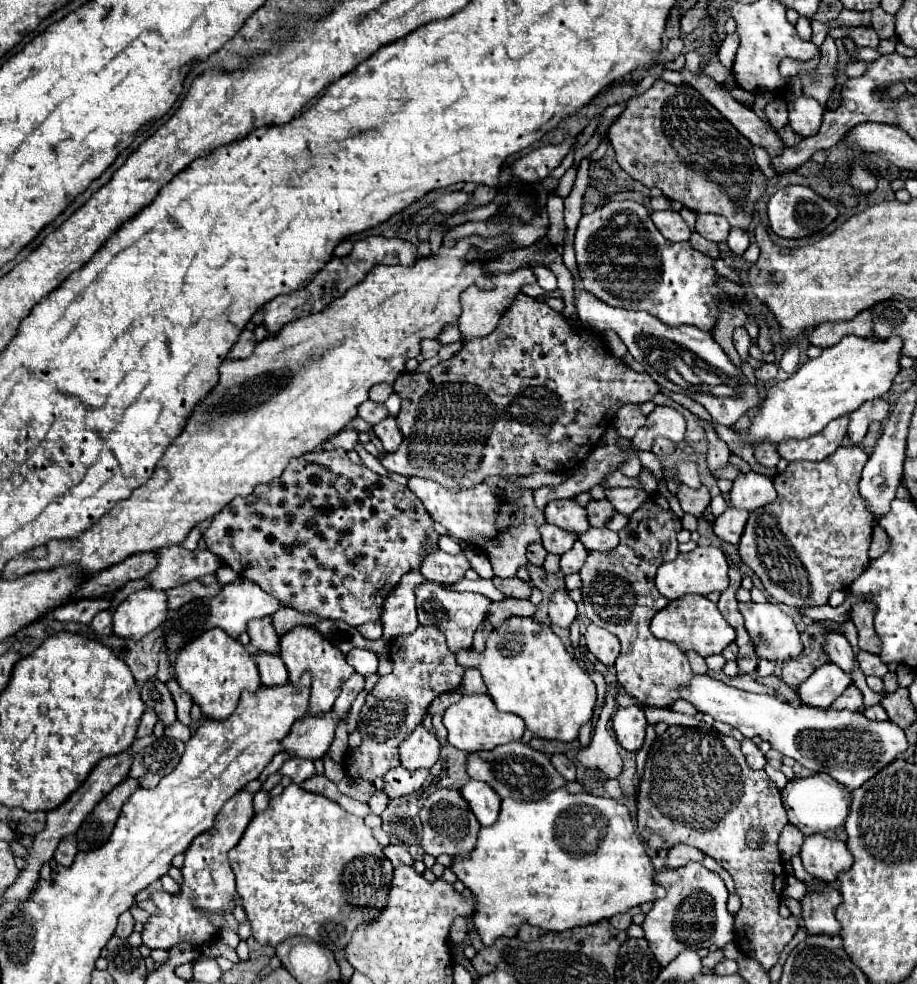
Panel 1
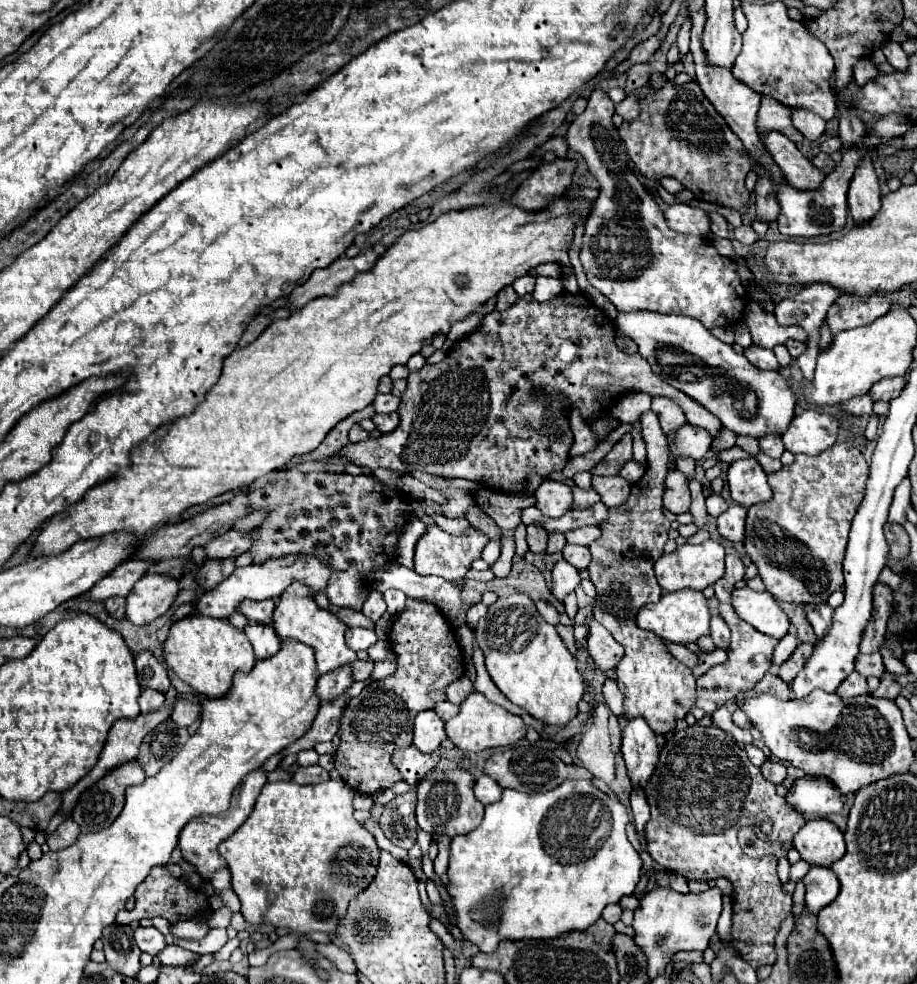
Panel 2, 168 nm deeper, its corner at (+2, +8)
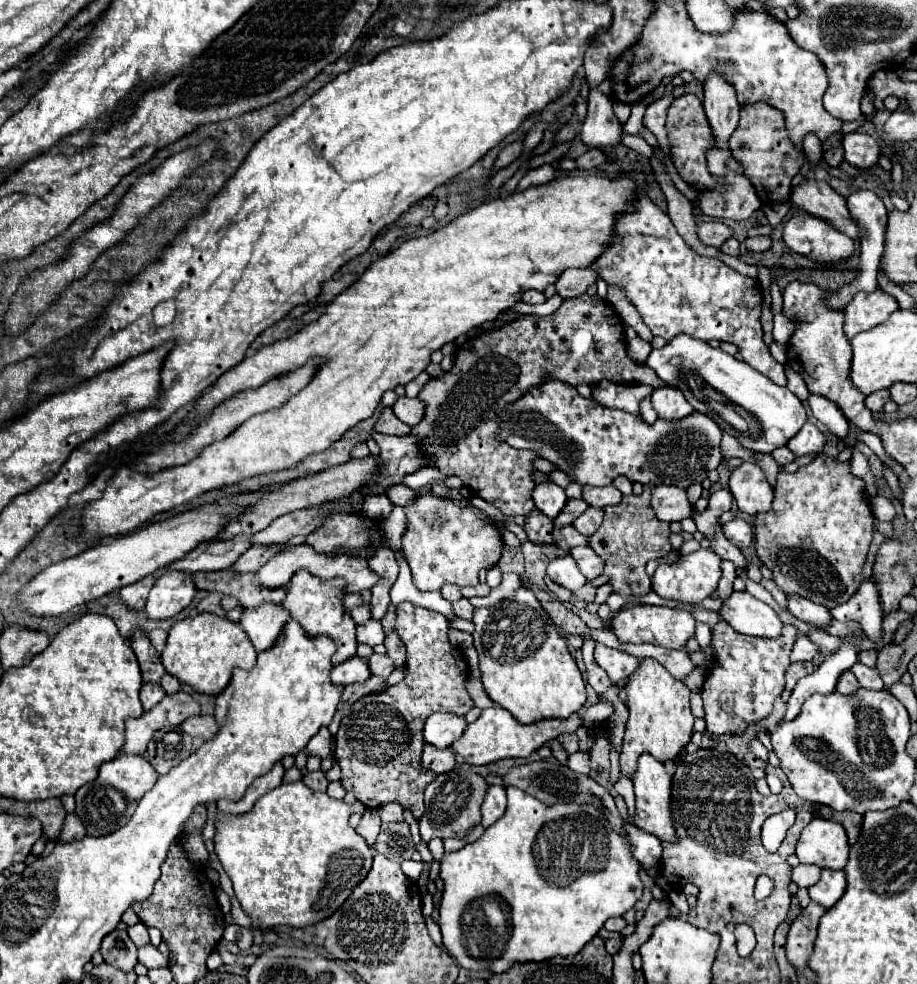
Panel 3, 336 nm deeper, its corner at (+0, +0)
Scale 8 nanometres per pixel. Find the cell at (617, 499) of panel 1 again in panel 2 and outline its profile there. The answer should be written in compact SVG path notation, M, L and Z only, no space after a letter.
M593 475L593 489L599 493L601 503L605 503L607 507L619 507L627 499L631 483L619 475L615 477Z

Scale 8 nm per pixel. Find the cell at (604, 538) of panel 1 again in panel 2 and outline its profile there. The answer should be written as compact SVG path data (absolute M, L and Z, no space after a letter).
M591 525L591 527L583 527L583 529L575 529L575 531L567 531L565 539L567 543L577 543L577 545L589 545L599 537L599 527Z

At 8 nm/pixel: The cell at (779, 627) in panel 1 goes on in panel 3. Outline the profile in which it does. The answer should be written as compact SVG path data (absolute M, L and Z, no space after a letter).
M747 591L733 593L723 605L721 617L739 633L753 637L775 639L783 629L779 615L767 603L751 597Z

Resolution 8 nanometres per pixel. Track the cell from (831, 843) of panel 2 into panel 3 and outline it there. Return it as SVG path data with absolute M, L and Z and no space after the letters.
M815 817L801 833L795 853L805 865L809 863L821 869L843 869L849 855L845 829L835 821Z

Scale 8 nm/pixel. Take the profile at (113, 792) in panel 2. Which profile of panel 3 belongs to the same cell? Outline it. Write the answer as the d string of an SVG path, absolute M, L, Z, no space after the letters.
M119 755L113 761L103 763L97 779L83 785L75 793L75 801L77 801L75 815L83 821L87 835L103 837L103 835L109 835L109 833L117 831L119 827L123 827L131 819L139 799L155 785L157 777L159 775L155 773L155 769L151 767L151 763L145 757Z

